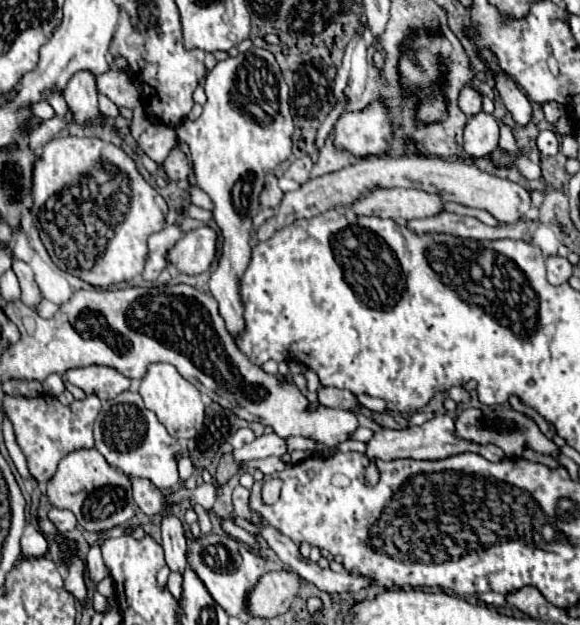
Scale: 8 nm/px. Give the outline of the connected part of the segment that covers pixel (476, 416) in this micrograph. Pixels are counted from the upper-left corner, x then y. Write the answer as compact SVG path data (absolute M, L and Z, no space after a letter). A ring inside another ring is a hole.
M504 405L486 407L486 411L480 409L480 407L468 407L468 409L464 409L456 417L456 421L454 421L454 435L460 437L460 439L464 439L464 441L478 443L478 445L490 445L492 443L492 445L500 447L508 457L520 457L526 445L532 447L534 451L544 453L544 455L552 455L552 457L558 455L558 447L550 439L546 439L542 435L542 431L538 429L538 425L534 421L530 417L526 417L526 415L510 409L508 405L506 407Z

